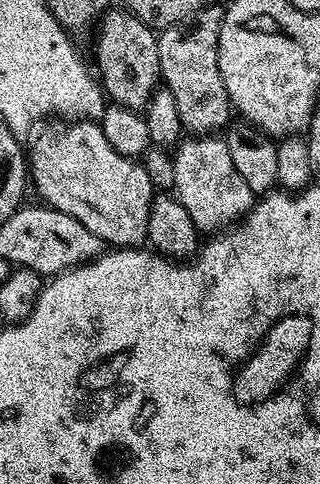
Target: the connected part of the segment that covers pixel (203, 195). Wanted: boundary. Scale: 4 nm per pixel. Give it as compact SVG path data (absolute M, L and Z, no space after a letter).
M189 136L172 151L175 180L172 193L187 208L193 226L199 232L221 232L240 223L255 201L251 188L231 161L231 152L221 136Z

